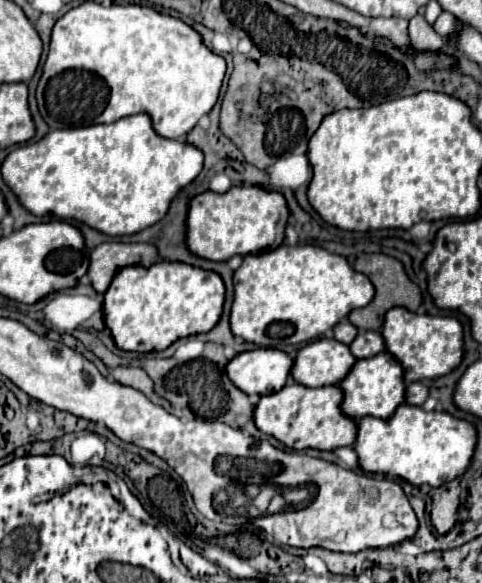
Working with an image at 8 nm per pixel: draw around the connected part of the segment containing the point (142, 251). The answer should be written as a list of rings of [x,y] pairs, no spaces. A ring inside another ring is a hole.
[[[102,243],[90,253],[88,279],[96,293],[104,293],[114,273],[128,265],[150,267],[156,257],[156,247],[148,243]]]

